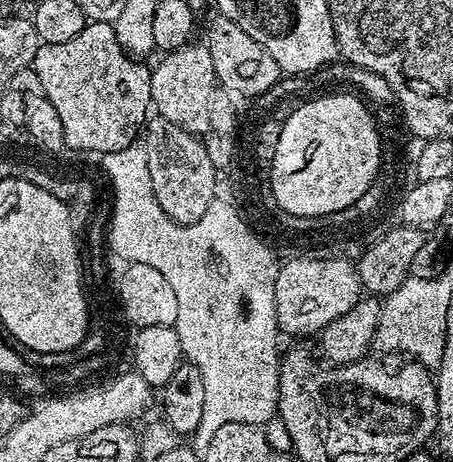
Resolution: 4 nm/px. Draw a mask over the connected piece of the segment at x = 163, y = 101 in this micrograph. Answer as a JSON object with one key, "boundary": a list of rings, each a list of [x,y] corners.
{"boundary":[[[191,41],[185,47],[166,51],[160,56],[157,67],[152,68],[151,97],[152,110],[160,118],[187,129],[187,133],[204,137],[211,125],[211,97],[215,97],[219,84],[208,46],[197,42]]]}

